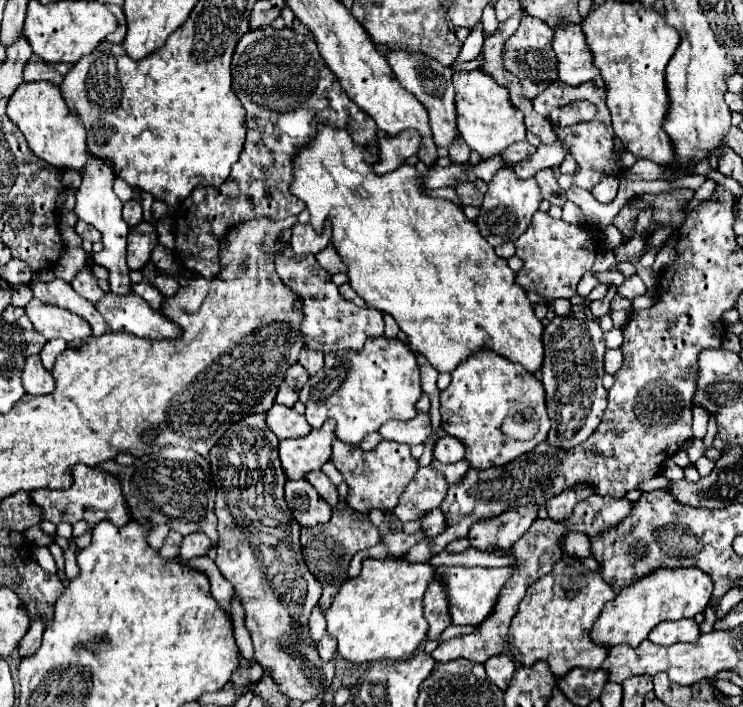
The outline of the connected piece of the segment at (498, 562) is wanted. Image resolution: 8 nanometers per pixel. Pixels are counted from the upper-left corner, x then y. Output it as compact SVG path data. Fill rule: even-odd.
M466 549L464 553L448 553L442 551L440 555L432 555L430 565L432 567L442 566L466 566L466 567L505 567L513 565L515 558L513 556L490 555L486 551L476 551L476 549Z

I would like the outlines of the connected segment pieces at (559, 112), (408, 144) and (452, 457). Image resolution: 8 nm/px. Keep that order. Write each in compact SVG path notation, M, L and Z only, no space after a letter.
M580 101L580 103L572 103L568 107L558 107L552 109L548 119L552 127L568 127L580 121L590 121L596 115L596 107L588 101Z
M402 131L400 135L380 139L378 147L380 161L374 165L376 167L374 171L384 175L398 169L406 157L416 155L416 151L420 149L420 135L416 135L416 131Z
M444 435L434 447L434 459L440 463L458 463L464 459L464 445L450 435Z

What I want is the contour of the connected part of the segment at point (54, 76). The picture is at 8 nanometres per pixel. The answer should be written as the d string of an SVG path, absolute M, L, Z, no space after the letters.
M32 55L24 67L24 81L50 81L54 85L60 85L62 79L64 77L50 63L44 63L38 55Z

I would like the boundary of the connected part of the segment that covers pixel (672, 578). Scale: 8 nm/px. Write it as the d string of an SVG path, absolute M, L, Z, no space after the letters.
M660 569L660 571L654 571L652 575L646 575L644 579L628 585L624 591L620 591L616 595L616 599L612 599L604 607L598 621L592 625L590 639L596 645L602 645L602 647L614 647L614 645L620 645L620 643L630 645L630 647L638 647L658 623L678 621L678 619L694 617L694 615L702 613L706 609L708 601L710 601L710 595L712 595L712 579L700 569Z

